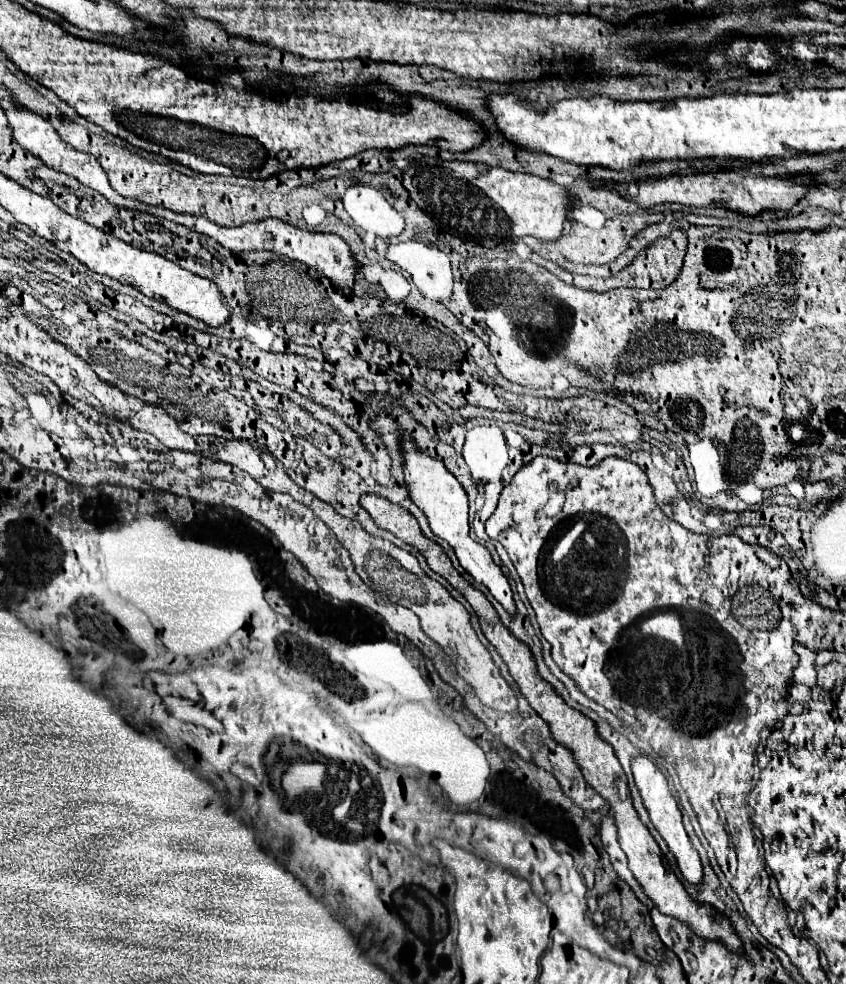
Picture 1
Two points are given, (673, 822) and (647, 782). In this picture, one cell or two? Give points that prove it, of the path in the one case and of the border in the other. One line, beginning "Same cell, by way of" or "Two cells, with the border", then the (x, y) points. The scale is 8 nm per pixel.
Same cell, by way of (666, 817)

